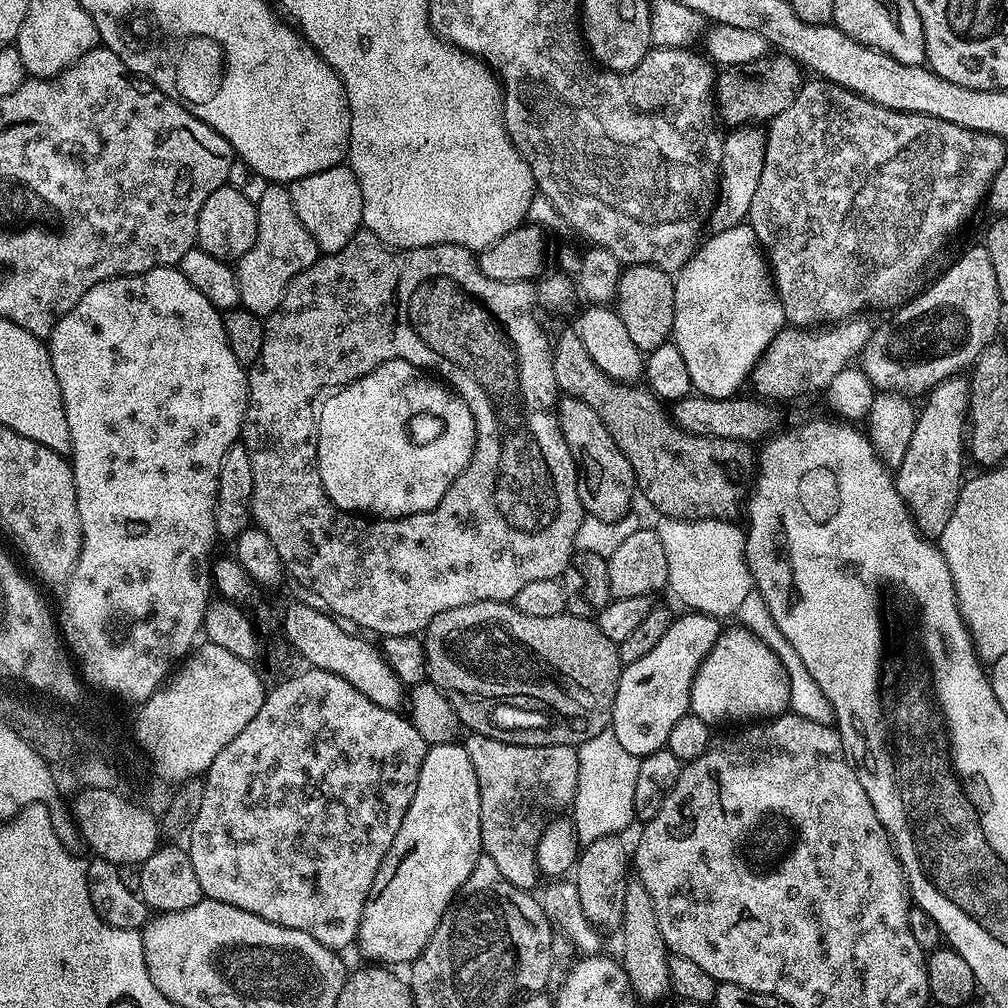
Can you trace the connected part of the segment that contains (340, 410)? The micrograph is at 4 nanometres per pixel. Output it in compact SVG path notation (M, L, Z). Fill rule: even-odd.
M391 360L370 370L370 374L366 374L361 380L356 380L353 384L346 385L345 388L336 389L321 403L316 445L318 446L316 465L322 478L322 486L336 507L341 508L344 512L367 514L372 518L399 518L413 516L419 512L429 512L438 506L438 502L442 502L446 490L450 490L452 483L462 474L462 470L470 462L472 451L476 445L476 427L467 402L461 396L457 396L451 388L445 386L439 379L415 368L410 362Z

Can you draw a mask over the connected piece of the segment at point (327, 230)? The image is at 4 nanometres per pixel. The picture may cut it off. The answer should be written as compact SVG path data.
M337 166L322 170L318 174L291 181L287 189L290 202L294 202L294 214L298 214L298 222L306 226L321 253L342 250L342 246L346 246L346 242L350 242L350 238L354 238L354 234L361 231L364 223L362 186L358 186L358 178L351 168Z

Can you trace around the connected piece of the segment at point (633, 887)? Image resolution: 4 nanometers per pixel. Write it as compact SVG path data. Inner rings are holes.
M629 882L626 886L626 903L622 905L622 922L618 929L620 935L620 956L624 973L632 987L637 1001L652 1004L664 995L669 995L672 983L668 962L670 953L658 930L658 914L654 914L654 902L646 894L646 886L638 882ZM624 959L624 960L623 960Z

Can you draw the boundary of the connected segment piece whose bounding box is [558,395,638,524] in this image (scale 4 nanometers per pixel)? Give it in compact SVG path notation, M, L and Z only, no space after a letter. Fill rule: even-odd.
M561 395L558 400L560 429L566 438L566 446L576 463L576 485L578 498L582 502L585 513L607 524L615 524L633 511L632 495L637 495L636 475L622 450L610 438L610 430L582 402L573 396Z

